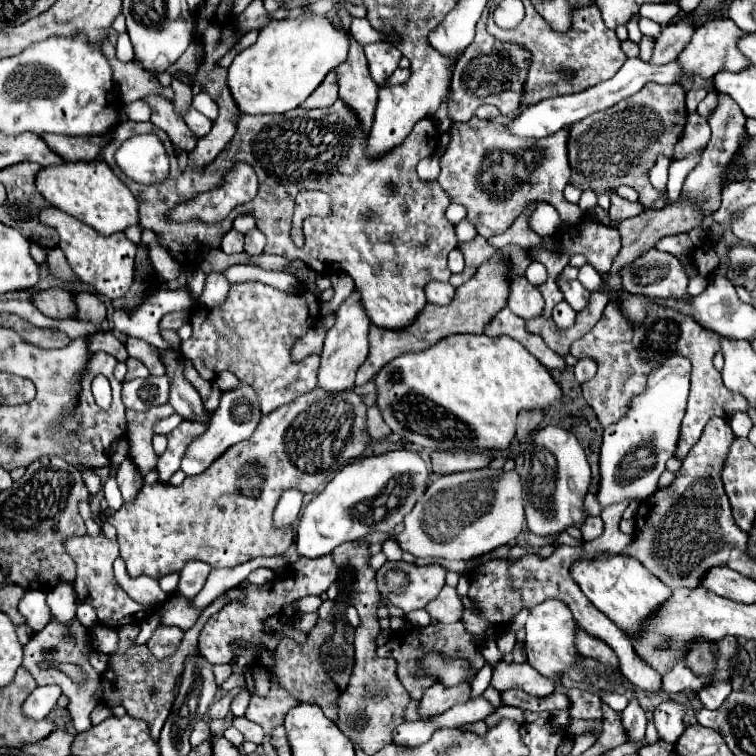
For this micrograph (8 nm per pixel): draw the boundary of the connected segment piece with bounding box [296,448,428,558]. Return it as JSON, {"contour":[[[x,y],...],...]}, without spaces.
{"contour":[[[404,448],[354,460],[354,464],[344,466],[326,484],[326,488],[304,506],[296,530],[298,554],[320,558],[330,554],[342,542],[362,538],[372,530],[392,530],[392,526],[402,524],[402,518],[414,508],[426,482],[428,468],[424,460],[416,452],[408,452]]]}

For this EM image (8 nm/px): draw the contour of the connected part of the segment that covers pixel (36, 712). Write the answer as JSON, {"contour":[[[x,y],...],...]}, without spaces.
{"contour":[[[50,684],[50,686],[38,686],[32,694],[30,694],[30,698],[28,698],[28,702],[26,702],[26,706],[24,706],[24,714],[28,716],[28,718],[34,718],[34,720],[42,720],[42,718],[46,718],[48,714],[50,714],[50,710],[56,706],[56,702],[58,702],[58,698],[60,698],[60,686],[58,684]]]}

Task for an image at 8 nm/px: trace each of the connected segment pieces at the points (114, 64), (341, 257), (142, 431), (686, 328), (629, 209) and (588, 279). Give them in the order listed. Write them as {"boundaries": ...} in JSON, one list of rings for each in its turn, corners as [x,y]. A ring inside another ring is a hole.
{"boundaries":[[[[106,40],[102,44],[102,48],[106,50],[106,58],[110,62],[110,68],[112,68],[112,74],[114,74],[114,80],[120,88],[120,94],[124,98],[126,104],[130,104],[132,100],[142,100],[144,96],[148,94],[154,94],[154,96],[164,96],[166,100],[174,100],[174,92],[170,86],[162,86],[158,82],[158,78],[154,74],[148,74],[146,70],[138,68],[134,62],[120,62],[116,56],[114,56],[114,50],[112,50],[112,44]]],[[[338,100],[330,108],[316,108],[316,110],[298,108],[298,110],[292,110],[286,114],[274,114],[274,116],[240,116],[238,130],[236,130],[234,138],[230,140],[226,150],[222,150],[222,154],[218,154],[218,158],[206,170],[194,172],[188,166],[186,172],[178,172],[170,180],[164,180],[160,184],[148,184],[148,186],[138,184],[124,176],[124,184],[132,190],[134,198],[140,204],[140,224],[158,234],[160,246],[164,246],[170,252],[170,256],[184,270],[192,268],[196,264],[202,244],[210,244],[212,248],[218,248],[223,235],[232,228],[230,222],[238,214],[250,214],[256,218],[256,226],[260,228],[260,232],[266,234],[264,254],[278,254],[288,260],[298,258],[318,274],[332,274],[336,270],[350,274],[354,278],[356,290],[362,296],[362,304],[364,304],[370,320],[376,326],[382,326],[386,330],[404,330],[406,326],[410,326],[416,320],[414,316],[418,312],[422,312],[422,308],[428,304],[426,294],[424,294],[426,284],[432,280],[448,282],[448,278],[452,276],[452,272],[446,266],[446,256],[452,248],[458,246],[454,226],[444,216],[444,212],[450,204],[450,196],[444,192],[444,188],[438,182],[420,180],[416,174],[416,164],[422,158],[432,156],[436,152],[436,148],[438,148],[438,128],[434,126],[434,120],[424,118],[414,126],[414,130],[410,132],[408,140],[404,140],[402,146],[394,148],[390,154],[384,154],[378,160],[368,160],[362,130],[358,126],[358,118],[354,118],[354,114],[350,114],[350,110],[346,110],[346,106],[342,106],[342,100]],[[232,162],[246,162],[254,168],[254,172],[258,176],[258,194],[250,202],[238,204],[228,214],[228,218],[224,218],[222,222],[218,222],[214,226],[202,224],[202,226],[194,226],[194,232],[190,232],[190,234],[168,234],[168,224],[162,222],[164,218],[168,218],[166,210],[178,206],[180,202],[192,200],[194,196],[198,196],[202,192],[214,190],[222,182],[224,170],[232,168]],[[390,182],[396,184],[394,192],[390,190]],[[300,190],[326,192],[334,202],[334,212],[328,217],[318,218],[318,226],[308,226],[308,236],[304,234],[304,246],[296,248],[290,242],[288,230],[290,230],[290,218],[294,212],[294,198]]],[[[162,404],[158,408],[146,410],[146,412],[134,412],[126,410],[126,422],[128,422],[128,438],[130,438],[130,458],[138,466],[142,474],[150,472],[156,466],[156,454],[152,450],[152,434],[150,426],[158,418],[166,418],[174,414],[174,408],[170,404]]],[[[610,300],[598,324],[580,340],[576,340],[570,346],[570,352],[578,360],[590,356],[598,362],[598,372],[592,380],[582,384],[582,394],[584,394],[584,400],[594,408],[604,428],[618,422],[620,416],[628,410],[630,398],[640,394],[646,388],[648,370],[652,370],[658,362],[664,362],[672,354],[686,356],[692,362],[692,388],[690,388],[688,410],[682,420],[682,434],[680,434],[678,452],[676,452],[676,458],[680,460],[698,442],[706,422],[712,416],[724,418],[728,414],[730,418],[734,412],[738,410],[746,412],[748,408],[746,398],[742,398],[742,394],[734,394],[732,390],[726,390],[726,386],[722,384],[720,372],[712,366],[712,358],[718,352],[718,336],[702,328],[692,316],[686,316],[672,308],[666,308],[666,318],[656,318],[656,308],[650,310],[644,322],[634,328],[626,322],[626,316],[622,314],[620,304]]],[[[606,190],[612,198],[612,204],[610,204],[610,218],[612,218],[612,226],[616,228],[618,222],[622,222],[624,218],[630,218],[630,216],[636,216],[636,214],[642,214],[646,208],[642,208],[638,202],[628,202],[624,198],[620,198],[614,190]]],[[[586,264],[586,266],[580,268],[578,280],[580,280],[580,282],[584,284],[584,288],[588,288],[588,290],[598,290],[598,288],[602,286],[602,276],[600,276],[590,264]]]]}

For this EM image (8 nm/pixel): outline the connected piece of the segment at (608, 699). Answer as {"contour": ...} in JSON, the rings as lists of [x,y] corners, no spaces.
{"contour":[[[604,692],[602,694],[602,702],[606,702],[612,710],[616,710],[616,712],[622,712],[626,706],[628,706],[628,700],[626,700],[626,696],[622,696],[622,694],[612,694],[612,692]]]}

